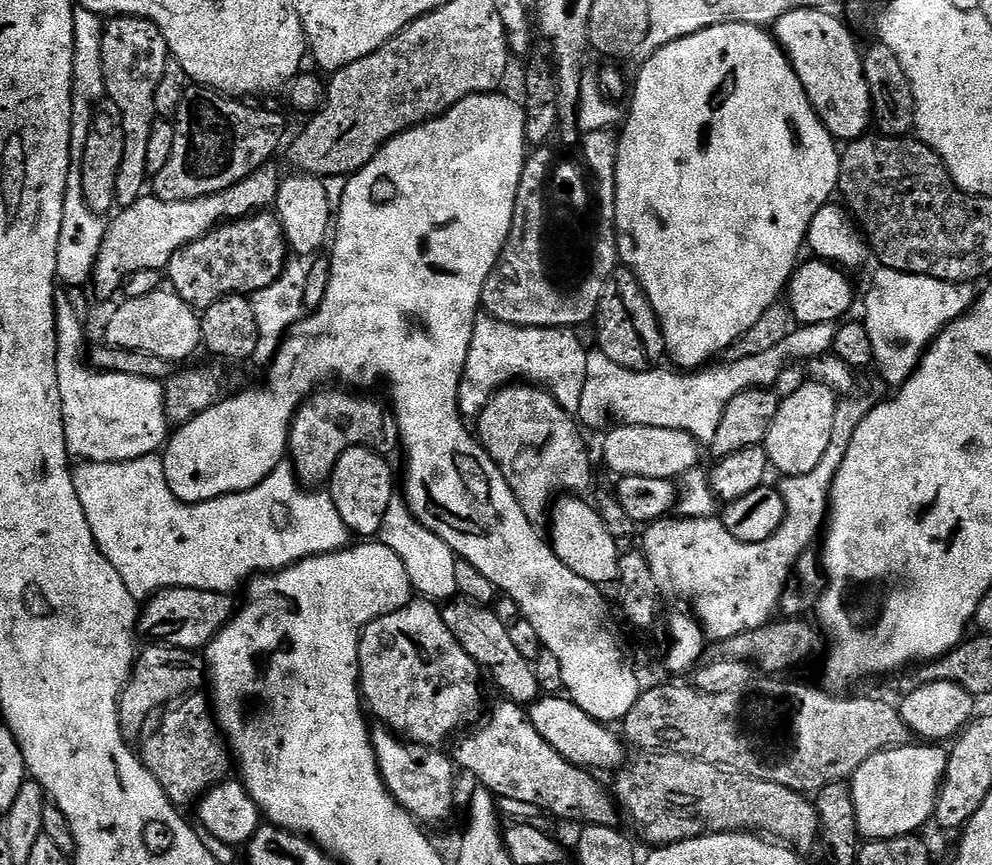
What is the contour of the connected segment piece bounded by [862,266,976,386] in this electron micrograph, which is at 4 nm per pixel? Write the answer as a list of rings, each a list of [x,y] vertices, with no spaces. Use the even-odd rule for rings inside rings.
[[[881,266],[876,270],[862,322],[870,334],[870,346],[874,346],[874,364],[877,369],[880,367],[879,375],[889,385],[899,386],[916,373],[933,340],[972,307],[976,290],[972,284],[954,284],[924,275],[908,280],[910,273]]]

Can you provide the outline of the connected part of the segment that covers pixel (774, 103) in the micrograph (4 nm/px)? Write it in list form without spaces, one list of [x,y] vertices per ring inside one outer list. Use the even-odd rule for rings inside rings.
[[[731,20],[698,34],[678,38],[647,57],[644,69],[632,92],[632,109],[627,109],[624,133],[619,133],[620,153],[616,167],[616,247],[619,259],[636,275],[642,291],[648,295],[648,304],[660,319],[664,344],[672,355],[671,363],[680,370],[700,370],[716,355],[727,353],[766,314],[766,310],[781,299],[793,272],[801,259],[800,247],[805,247],[812,219],[825,204],[833,199],[840,183],[840,154],[837,141],[826,130],[812,108],[810,98],[789,62],[788,55],[771,31],[759,24],[743,24]]]

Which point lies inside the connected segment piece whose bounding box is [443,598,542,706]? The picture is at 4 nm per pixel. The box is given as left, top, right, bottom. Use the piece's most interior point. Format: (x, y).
(480, 632)

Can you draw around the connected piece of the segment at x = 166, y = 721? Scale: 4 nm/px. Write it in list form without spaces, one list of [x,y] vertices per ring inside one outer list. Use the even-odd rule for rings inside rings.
[[[189,695],[168,711],[163,713],[165,716],[161,718],[160,725],[149,734],[148,741],[147,736],[143,741],[142,759],[173,804],[195,805],[210,789],[229,779],[228,771],[233,771],[234,760],[207,695]]]

